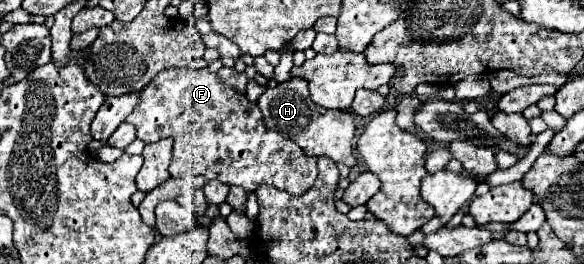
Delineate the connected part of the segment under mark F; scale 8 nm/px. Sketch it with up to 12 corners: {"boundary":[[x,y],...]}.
{"boundary":[[170,67],[128,123],[172,177],[302,195],[316,157],[208,69]]}

